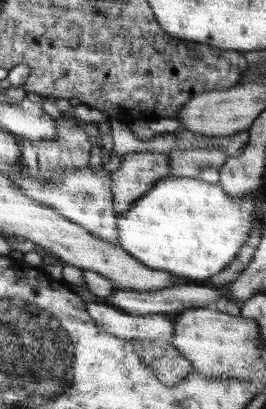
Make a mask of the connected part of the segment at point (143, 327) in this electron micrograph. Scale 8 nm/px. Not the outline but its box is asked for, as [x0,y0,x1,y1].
[85,300,174,341]

